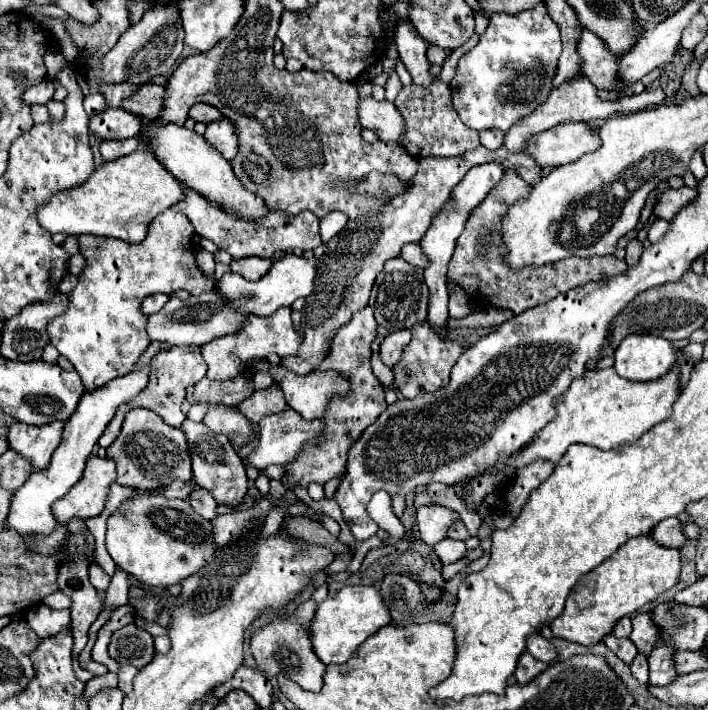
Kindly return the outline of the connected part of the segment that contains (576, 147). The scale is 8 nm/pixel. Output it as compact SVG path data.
M562 123L530 137L524 145L524 153L528 153L544 169L576 161L582 155L596 151L596 147L600 147L600 139L596 139L590 125Z

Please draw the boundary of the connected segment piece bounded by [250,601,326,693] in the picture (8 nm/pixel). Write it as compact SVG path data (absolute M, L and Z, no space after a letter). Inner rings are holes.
M304 601L298 607L298 611L294 611L290 617L278 615L276 621L272 621L268 627L252 635L250 649L262 671L270 675L288 675L288 679L298 683L302 689L318 693L324 685L322 677L326 673L326 667L316 659L316 655L312 655L312 643L308 643L306 623L312 619L314 609L316 609L314 601Z

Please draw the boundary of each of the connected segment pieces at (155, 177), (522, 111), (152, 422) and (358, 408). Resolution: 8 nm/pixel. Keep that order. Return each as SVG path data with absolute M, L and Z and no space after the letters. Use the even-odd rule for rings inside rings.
M140 147L130 155L106 161L96 167L86 183L52 195L52 199L36 209L36 219L50 235L90 233L98 237L116 237L128 243L138 243L144 239L150 221L180 199L180 181L174 179L154 155Z
M536 5L534 9L516 15L492 15L486 33L480 35L474 49L460 57L456 75L450 81L452 103L462 123L478 133L488 129L506 133L526 119L538 105L546 103L552 91L560 51L560 29L544 5Z
M148 409L128 411L118 439L106 449L106 457L116 463L116 483L140 491L164 489L174 479L186 483L192 479L192 457L184 431L166 425L160 415Z
M364 307L358 311L344 327L338 329L338 333L332 339L330 353L322 359L320 367L316 371L336 371L344 375L350 381L350 391L344 395L332 395L328 403L328 411L324 413L324 429L322 429L322 441L318 439L316 443L306 445L296 459L288 463L286 475L282 479L282 485L286 489L294 487L304 487L308 489L310 483L320 483L326 485L330 479L340 479L346 469L346 453L350 445L362 435L366 427L370 427L378 415L386 409L384 401L384 387L380 381L374 377L370 369L370 345L376 337L376 319L372 313L372 307Z

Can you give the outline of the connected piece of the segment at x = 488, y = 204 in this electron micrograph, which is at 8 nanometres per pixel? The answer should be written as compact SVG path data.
M506 171L500 183L488 193L488 199L476 207L476 215L468 219L468 227L464 227L464 235L456 241L456 251L452 255L452 263L448 267L448 279L452 279L456 285L460 285L468 295L480 297L486 303L494 307L504 307L514 311L514 315L536 307L564 291L570 291L578 285L584 285L588 281L598 281L606 275L618 275L626 271L626 261L620 261L612 255L606 257L568 257L560 263L550 263L548 267L526 267L520 271L512 271L512 267L504 267L500 263L500 255L504 255L504 245L500 239L500 223L506 215L508 207L516 199L528 197L530 185L516 175L516 171Z

